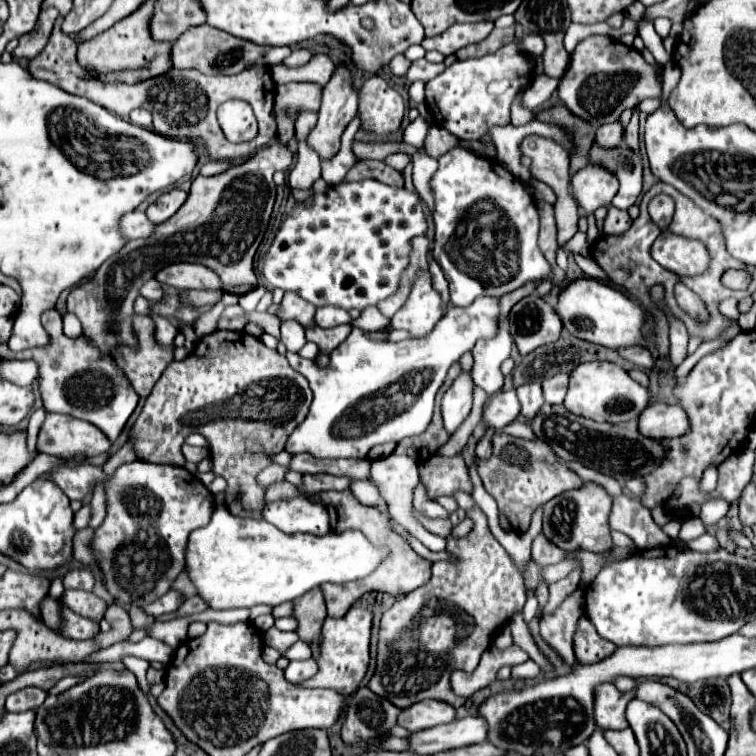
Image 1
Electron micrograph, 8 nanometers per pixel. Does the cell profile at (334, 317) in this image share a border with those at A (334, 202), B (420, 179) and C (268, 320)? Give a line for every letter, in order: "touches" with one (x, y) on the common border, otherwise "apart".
A: touches (334, 306)
B: apart
C: apart

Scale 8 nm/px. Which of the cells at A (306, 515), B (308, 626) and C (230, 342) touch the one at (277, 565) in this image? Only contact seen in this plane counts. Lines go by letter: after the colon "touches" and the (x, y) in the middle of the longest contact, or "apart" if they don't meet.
A: touches (293, 532)
B: touches (306, 592)
C: touches (241, 517)

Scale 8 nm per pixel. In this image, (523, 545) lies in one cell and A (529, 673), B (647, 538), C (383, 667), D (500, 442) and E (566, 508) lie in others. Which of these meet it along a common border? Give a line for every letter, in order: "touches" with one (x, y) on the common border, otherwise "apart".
A: apart
B: apart
C: touches (508, 555)
D: touches (529, 524)
E: touches (541, 519)

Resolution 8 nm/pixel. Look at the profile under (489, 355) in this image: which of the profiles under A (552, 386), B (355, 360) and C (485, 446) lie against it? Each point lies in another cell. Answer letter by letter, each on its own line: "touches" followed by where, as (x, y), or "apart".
A: apart
B: touches (485, 336)
C: apart

